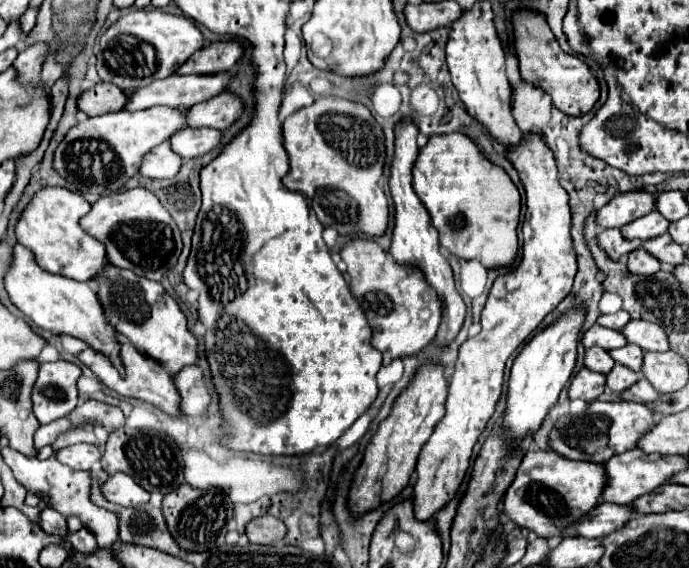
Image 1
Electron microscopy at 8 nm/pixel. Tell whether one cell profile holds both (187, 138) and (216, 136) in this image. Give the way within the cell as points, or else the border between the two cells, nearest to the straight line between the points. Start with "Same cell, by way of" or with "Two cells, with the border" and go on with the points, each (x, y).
Same cell, by way of (200, 139)

